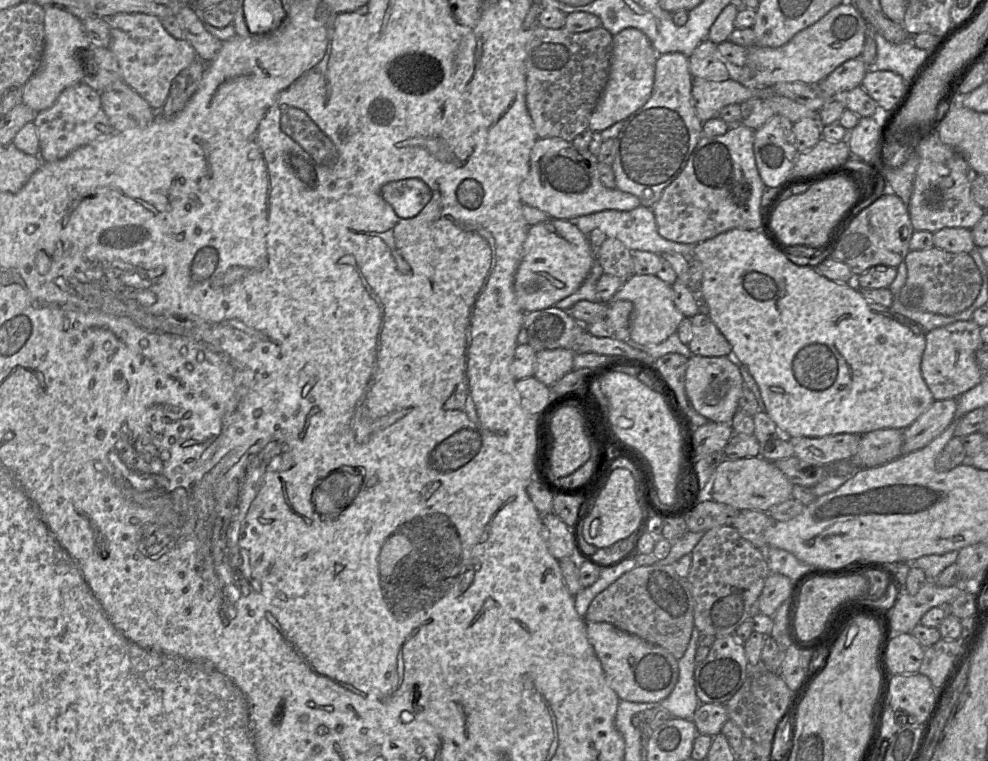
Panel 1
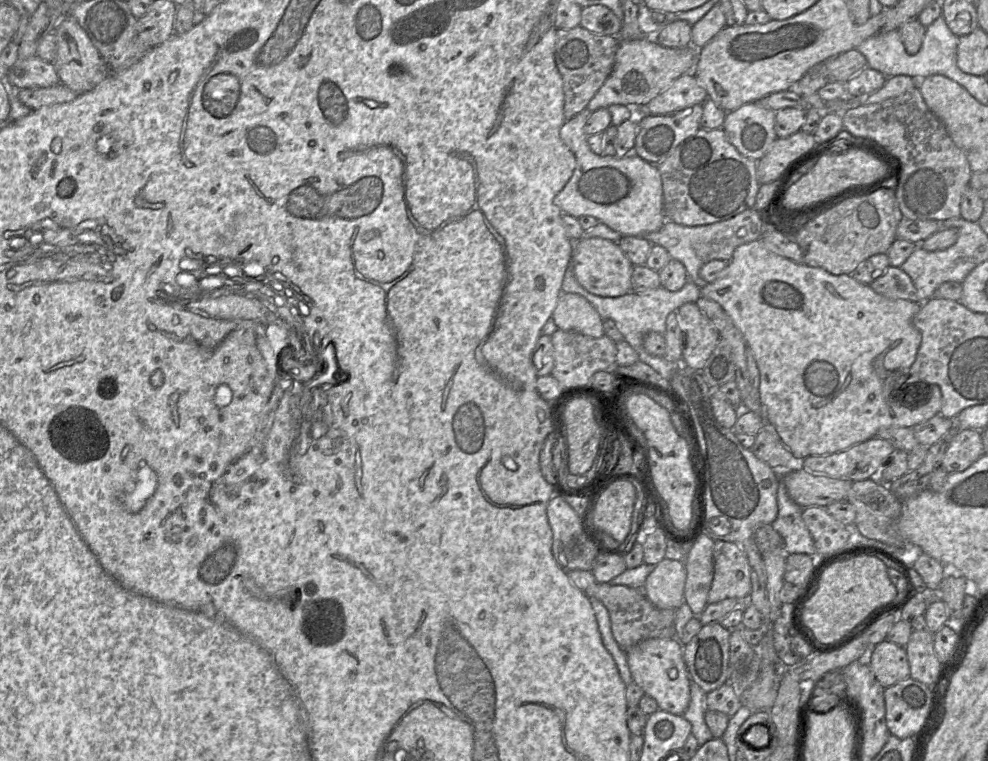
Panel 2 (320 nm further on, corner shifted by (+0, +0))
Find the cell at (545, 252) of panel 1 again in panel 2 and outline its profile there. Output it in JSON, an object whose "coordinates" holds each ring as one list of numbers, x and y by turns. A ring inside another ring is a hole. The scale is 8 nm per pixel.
{"coordinates":[[601,237,574,240,571,263,577,281,594,295,618,297,632,290,631,275,634,265,615,241]]}

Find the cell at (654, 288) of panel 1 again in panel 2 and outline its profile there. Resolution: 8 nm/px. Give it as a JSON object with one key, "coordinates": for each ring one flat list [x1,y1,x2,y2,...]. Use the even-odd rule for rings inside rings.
{"coordinates":[[759,239,737,247,723,270,723,275,702,286,700,295,717,302,723,308,741,332,747,346,752,350,760,374,759,394,764,406,764,420,774,427,796,461,803,461,808,456,831,455,841,452,875,437,880,429,913,428,934,415,940,414,942,395,939,386,919,382,910,374,910,368,921,344,921,334,913,323,913,319,920,309,921,303,919,302,889,299,876,293,870,285,858,282,851,275,833,275,820,267,796,263,774,253],[914,394,924,402,928,398,932,406,916,406,913,400]]}

